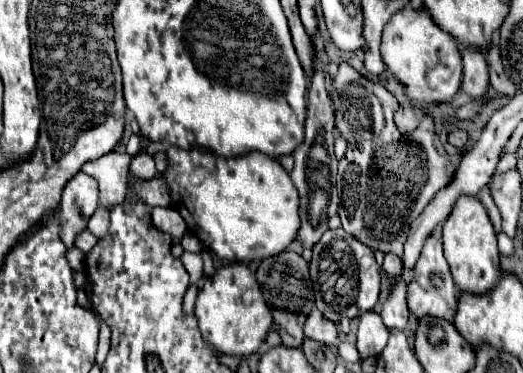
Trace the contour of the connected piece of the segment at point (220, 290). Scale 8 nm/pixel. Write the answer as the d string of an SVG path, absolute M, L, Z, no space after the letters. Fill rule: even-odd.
M243 263L223 265L205 279L195 301L195 317L203 339L219 353L247 357L259 351L261 341L271 329L271 311L263 299L255 274Z

